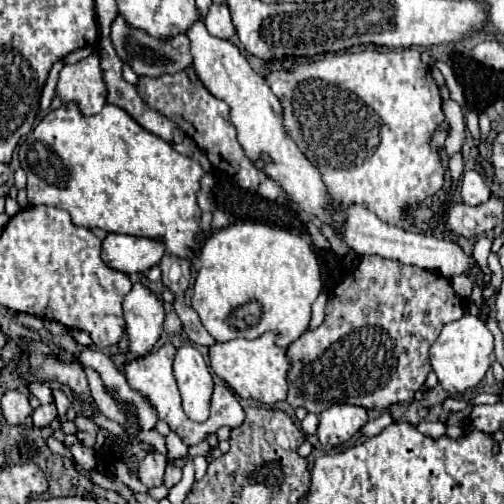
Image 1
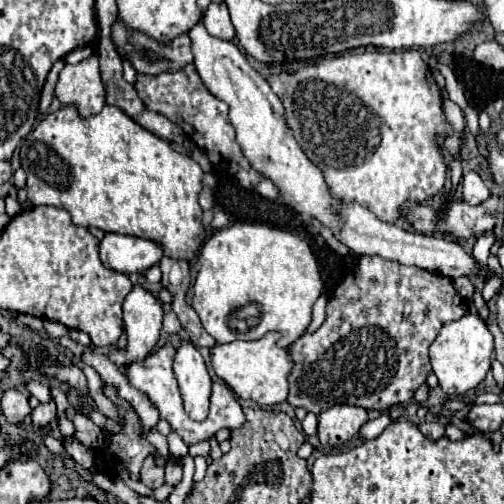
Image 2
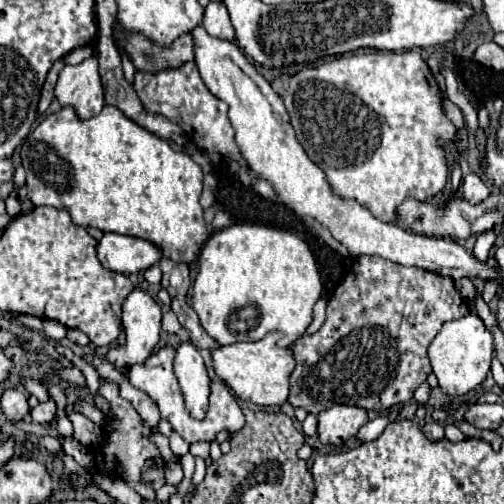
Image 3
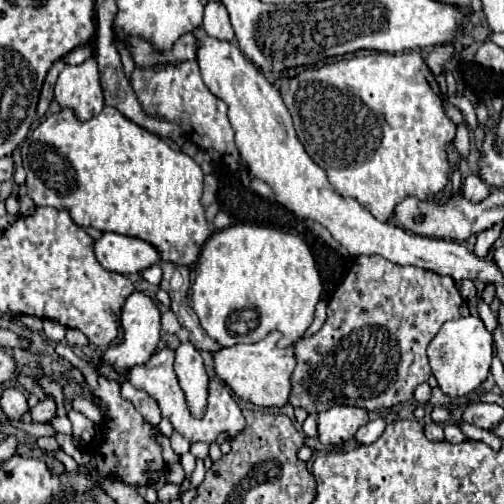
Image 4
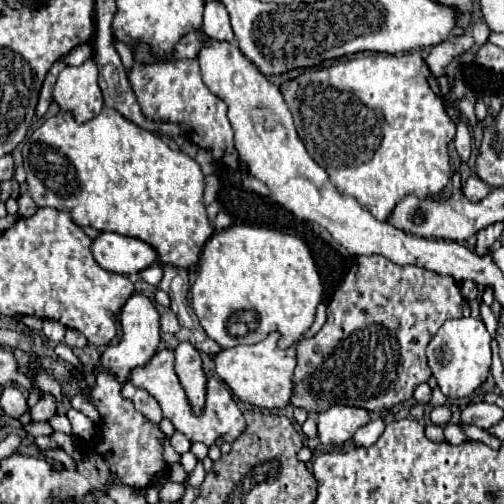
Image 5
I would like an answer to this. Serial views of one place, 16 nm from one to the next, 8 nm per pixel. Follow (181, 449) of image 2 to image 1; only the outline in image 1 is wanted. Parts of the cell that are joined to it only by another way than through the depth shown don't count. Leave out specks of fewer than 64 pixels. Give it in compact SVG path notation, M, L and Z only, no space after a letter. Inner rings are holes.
M170 432L166 436L168 442L168 458L176 460L176 458L184 458L188 454L188 446L180 440L180 436L176 436L176 432Z

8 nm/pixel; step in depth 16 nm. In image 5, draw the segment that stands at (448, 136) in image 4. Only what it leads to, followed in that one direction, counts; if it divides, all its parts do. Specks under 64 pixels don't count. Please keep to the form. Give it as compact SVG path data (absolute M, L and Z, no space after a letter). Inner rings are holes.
M408 52L402 56L364 54L350 62L336 62L316 72L304 70L298 78L284 82L282 92L294 116L300 140L304 140L310 156L324 166L336 188L354 196L376 220L386 220L404 196L434 196L450 182L452 168L448 144L456 134L456 124L446 114L438 82L420 52Z

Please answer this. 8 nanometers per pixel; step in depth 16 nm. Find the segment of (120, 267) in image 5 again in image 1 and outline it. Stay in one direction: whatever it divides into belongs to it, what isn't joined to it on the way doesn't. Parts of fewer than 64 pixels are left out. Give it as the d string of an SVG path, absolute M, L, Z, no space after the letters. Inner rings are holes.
M108 234L102 240L102 262L124 274L140 274L160 262L164 244L158 240Z

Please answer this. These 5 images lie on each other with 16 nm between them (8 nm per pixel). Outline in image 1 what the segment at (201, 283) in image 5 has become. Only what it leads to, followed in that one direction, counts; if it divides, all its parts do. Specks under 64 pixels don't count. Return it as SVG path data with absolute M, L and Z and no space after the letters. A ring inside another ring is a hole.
M238 222L212 232L212 236L204 240L198 260L200 270L192 286L192 308L216 342L230 342L236 338L254 340L272 330L280 334L276 344L280 344L280 348L288 348L308 330L312 302L322 292L322 280L316 254L304 238L266 224Z

